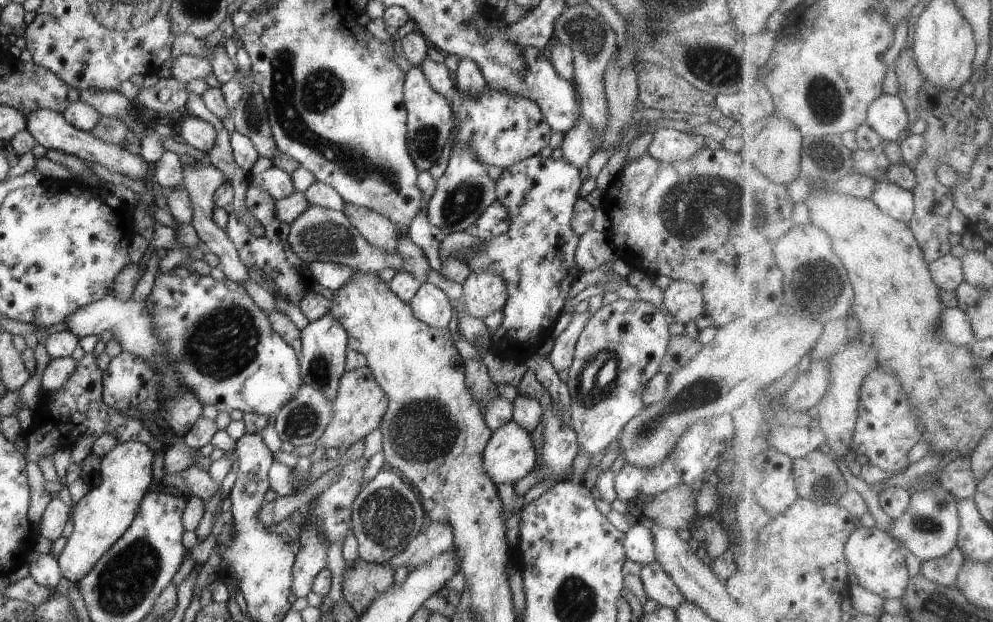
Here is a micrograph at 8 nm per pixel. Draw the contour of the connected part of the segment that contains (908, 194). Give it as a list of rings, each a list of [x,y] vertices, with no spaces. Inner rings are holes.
[[[889,178],[879,182],[873,196],[874,202],[884,212],[899,221],[911,223],[917,213],[917,200],[914,191],[908,190]]]

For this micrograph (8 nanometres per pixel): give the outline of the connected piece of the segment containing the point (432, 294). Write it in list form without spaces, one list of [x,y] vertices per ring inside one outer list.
[[[422,283],[409,305],[415,317],[424,324],[437,329],[448,328],[453,307],[449,296],[440,287]]]

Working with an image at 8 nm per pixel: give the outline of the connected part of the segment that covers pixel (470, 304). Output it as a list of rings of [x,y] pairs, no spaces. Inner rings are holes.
[[[473,271],[461,281],[463,285],[462,302],[466,314],[484,320],[493,312],[502,311],[508,295],[506,283],[499,274],[492,271]]]

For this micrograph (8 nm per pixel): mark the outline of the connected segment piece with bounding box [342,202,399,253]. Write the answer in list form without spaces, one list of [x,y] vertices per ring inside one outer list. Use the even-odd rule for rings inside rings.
[[[346,202],[342,212],[371,245],[384,249],[387,253],[396,251],[399,234],[389,218]]]

